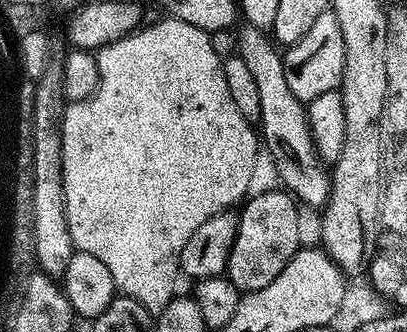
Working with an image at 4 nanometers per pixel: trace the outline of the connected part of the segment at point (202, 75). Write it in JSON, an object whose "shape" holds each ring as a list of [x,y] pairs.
{"shape":[[[165,17],[162,23],[157,23],[154,27],[147,25],[131,35],[124,35],[119,41],[96,52],[99,65],[99,85],[96,93],[82,103],[69,103],[61,121],[65,212],[74,248],[99,257],[99,261],[103,261],[103,265],[111,269],[111,277],[118,292],[139,301],[150,313],[159,313],[178,294],[177,275],[182,274],[181,254],[183,245],[187,245],[187,240],[191,238],[191,233],[195,233],[195,229],[199,229],[203,221],[211,221],[211,217],[236,208],[248,196],[251,171],[259,154],[258,132],[254,124],[245,119],[239,109],[235,109],[235,101],[231,101],[231,89],[227,89],[227,77],[223,77],[222,56],[217,56],[217,51],[209,39],[212,39],[210,32],[195,29],[195,25],[180,23],[172,17]]]}

